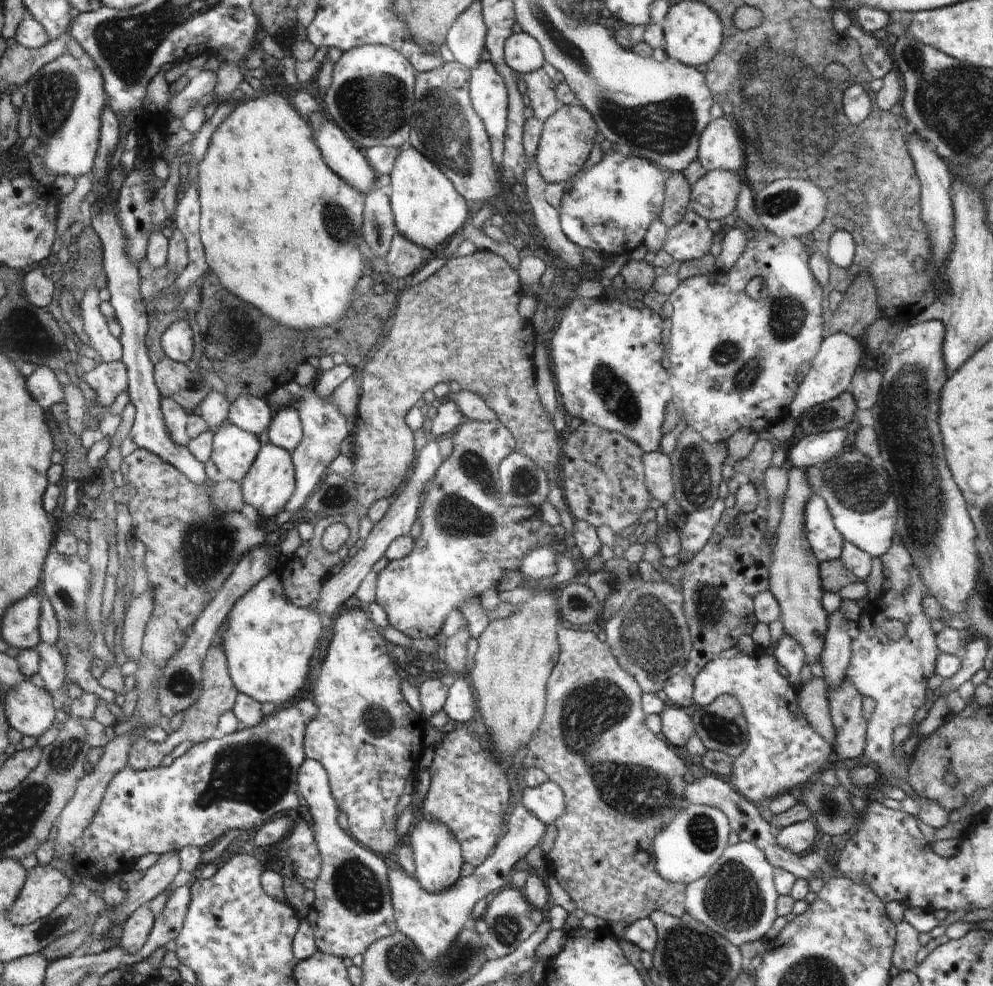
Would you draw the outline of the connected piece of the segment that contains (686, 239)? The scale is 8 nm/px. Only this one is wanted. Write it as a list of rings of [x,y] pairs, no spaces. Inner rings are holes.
[[[687,210],[676,226],[666,230],[663,250],[681,263],[700,260],[710,253],[713,240],[714,233],[708,227],[707,220]]]

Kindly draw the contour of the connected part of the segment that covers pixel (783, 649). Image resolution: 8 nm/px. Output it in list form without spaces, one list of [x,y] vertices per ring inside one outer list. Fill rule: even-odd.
[[[790,634],[782,635],[775,647],[774,655],[788,672],[787,677],[790,686],[800,689],[802,686],[798,680],[800,680],[800,671],[805,665],[806,654],[804,654],[804,648],[798,644],[798,640],[790,638]]]

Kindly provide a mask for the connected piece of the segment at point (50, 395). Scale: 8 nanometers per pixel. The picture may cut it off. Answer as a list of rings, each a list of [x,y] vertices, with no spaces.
[[[38,366],[36,372],[29,376],[30,390],[47,409],[66,400],[64,385],[60,384],[54,369],[49,366]]]

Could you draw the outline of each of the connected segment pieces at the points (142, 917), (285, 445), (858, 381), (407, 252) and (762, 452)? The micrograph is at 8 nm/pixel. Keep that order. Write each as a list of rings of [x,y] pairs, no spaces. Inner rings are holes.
[[[144,905],[139,908],[125,922],[122,947],[130,954],[138,954],[146,946],[150,935],[153,933],[158,916],[154,916],[152,908]]]
[[[286,406],[277,410],[267,429],[268,440],[290,453],[302,442],[302,426],[298,412],[294,408]]]
[[[862,366],[862,370],[854,373],[850,394],[853,394],[857,399],[858,408],[871,409],[877,404],[883,377],[884,374],[878,370],[864,368],[864,366]]]
[[[396,231],[386,254],[386,268],[392,276],[402,281],[406,276],[415,276],[428,259],[429,256],[423,248],[412,244]]]
[[[758,439],[752,447],[752,452],[740,460],[740,462],[732,463],[736,472],[742,472],[749,478],[749,482],[757,488],[762,504],[768,504],[768,493],[766,492],[765,473],[768,472],[770,462],[772,461],[772,453],[774,452],[775,442]]]

